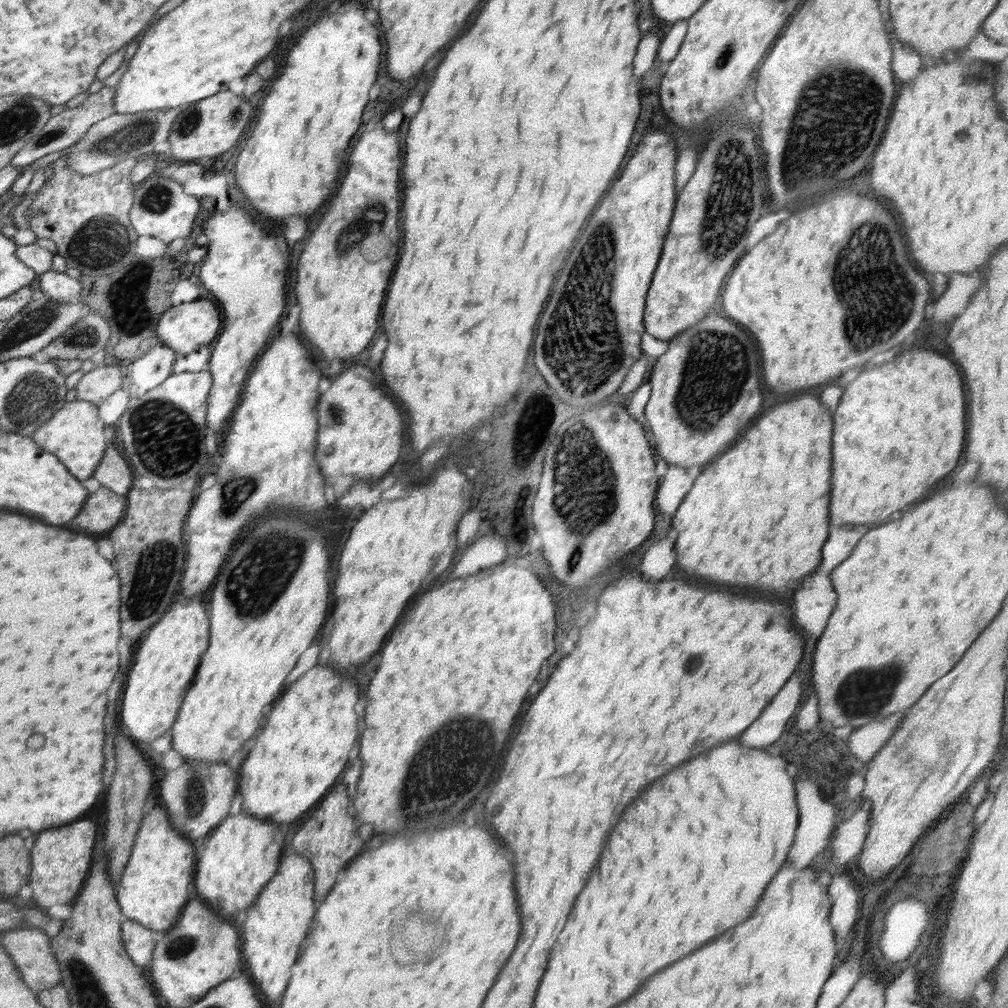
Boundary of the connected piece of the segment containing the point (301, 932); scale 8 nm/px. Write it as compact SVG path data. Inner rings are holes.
M292 850L284 852L278 870L264 885L256 901L242 915L242 956L250 966L254 983L262 995L266 994L264 998L268 998L268 1002L276 1000L288 986L290 968L298 960L300 944L306 938L308 926L316 912L314 884L312 863Z

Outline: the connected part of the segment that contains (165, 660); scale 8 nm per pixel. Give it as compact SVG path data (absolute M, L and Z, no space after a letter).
M182 596L142 640L122 696L122 724L137 742L151 744L173 726L209 645L210 623L200 596Z

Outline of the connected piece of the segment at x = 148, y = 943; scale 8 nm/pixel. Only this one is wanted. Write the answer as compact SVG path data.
M134 920L122 922L122 937L126 952L139 967L150 965L153 960L153 951L158 942L158 935L152 929L138 924Z

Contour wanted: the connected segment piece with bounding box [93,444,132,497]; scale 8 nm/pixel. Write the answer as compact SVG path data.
M110 444L110 456L106 456L106 464L98 468L98 476L93 476L101 486L108 488L118 496L128 496L132 488L132 470L124 462L124 458Z

